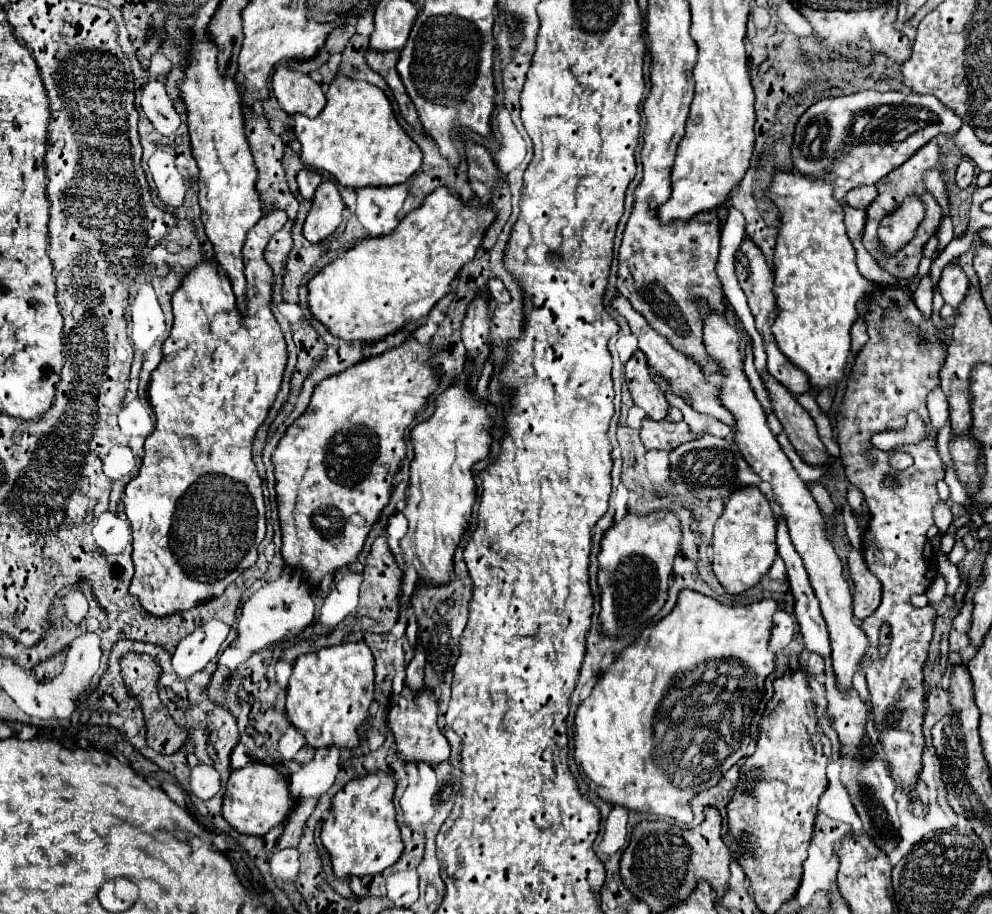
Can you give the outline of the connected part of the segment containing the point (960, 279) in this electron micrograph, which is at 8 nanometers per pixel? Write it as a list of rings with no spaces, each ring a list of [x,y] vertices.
[[[945,266],[941,280],[939,280],[939,290],[941,290],[943,300],[947,304],[951,304],[953,308],[957,308],[963,302],[963,298],[967,296],[969,280],[959,266]]]

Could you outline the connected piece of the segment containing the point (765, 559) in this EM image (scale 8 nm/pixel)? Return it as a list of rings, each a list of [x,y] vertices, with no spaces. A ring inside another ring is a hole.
[[[741,488],[731,494],[713,532],[713,572],[729,594],[741,594],[753,588],[771,568],[775,548],[775,514],[767,496],[759,488]]]

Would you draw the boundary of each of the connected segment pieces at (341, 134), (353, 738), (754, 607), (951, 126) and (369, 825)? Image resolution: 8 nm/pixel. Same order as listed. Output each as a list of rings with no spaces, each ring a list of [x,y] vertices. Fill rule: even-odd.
[[[339,76],[327,88],[327,106],[315,118],[295,114],[295,136],[301,144],[301,160],[325,170],[341,186],[393,186],[407,182],[421,166],[419,146],[399,126],[391,102],[377,86]]]
[[[339,644],[331,648],[321,648],[319,652],[311,652],[299,656],[293,664],[293,674],[289,678],[287,690],[287,718],[289,722],[305,734],[305,740],[311,748],[357,748],[361,742],[361,730],[369,718],[369,706],[375,698],[375,660],[367,644]]]
[[[683,590],[679,594],[677,606],[671,610],[669,616],[665,616],[663,620],[659,620],[653,626],[647,626],[643,630],[643,634],[637,638],[635,644],[631,644],[629,648],[625,648],[617,660],[611,664],[611,668],[599,678],[599,682],[595,684],[595,688],[591,690],[591,694],[581,702],[577,714],[575,714],[575,728],[573,728],[573,740],[575,740],[575,764],[579,766],[579,774],[585,780],[585,784],[589,786],[589,790],[593,790],[603,802],[611,804],[611,806],[623,806],[627,810],[633,812],[641,812],[641,814],[653,814],[653,816],[663,816],[663,818],[671,818],[681,826],[691,824],[693,820],[693,810],[691,810],[691,800],[703,792],[709,790],[713,786],[717,786],[717,782],[721,780],[721,776],[747,754],[747,748],[751,744],[749,738],[749,726],[751,720],[757,712],[757,706],[763,698],[765,692],[765,678],[773,672],[775,668],[775,656],[769,650],[769,632],[773,628],[773,612],[777,610],[777,602],[767,598],[767,600],[759,600],[753,602],[749,606],[739,606],[739,608],[731,608],[731,606],[723,606],[721,602],[693,592],[693,590]]]
[[[857,92],[851,96],[823,98],[815,106],[809,106],[795,126],[795,170],[803,176],[829,182],[833,186],[835,200],[845,206],[845,194],[857,186],[877,184],[891,170],[909,160],[921,146],[933,140],[939,132],[955,132],[961,128],[961,120],[935,96],[901,94],[901,92]]]
[[[377,772],[347,782],[347,786],[335,794],[329,818],[321,826],[321,842],[329,852],[337,878],[379,874],[393,866],[403,854],[403,842],[395,822],[393,792],[395,780],[385,772]]]

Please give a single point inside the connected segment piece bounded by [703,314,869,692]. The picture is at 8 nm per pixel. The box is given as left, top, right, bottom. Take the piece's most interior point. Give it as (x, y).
(807, 526)

